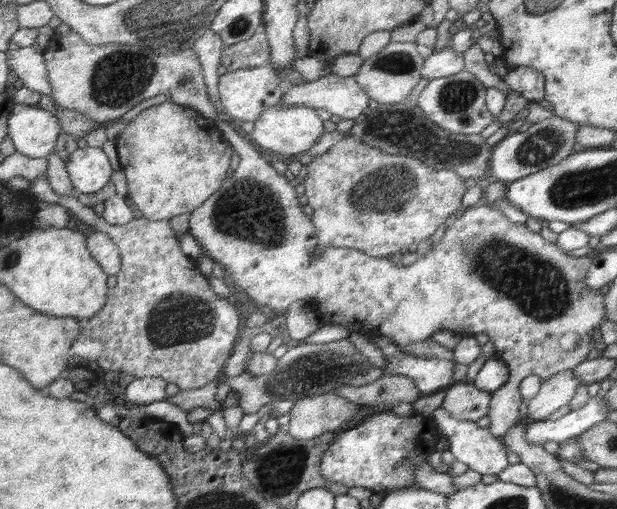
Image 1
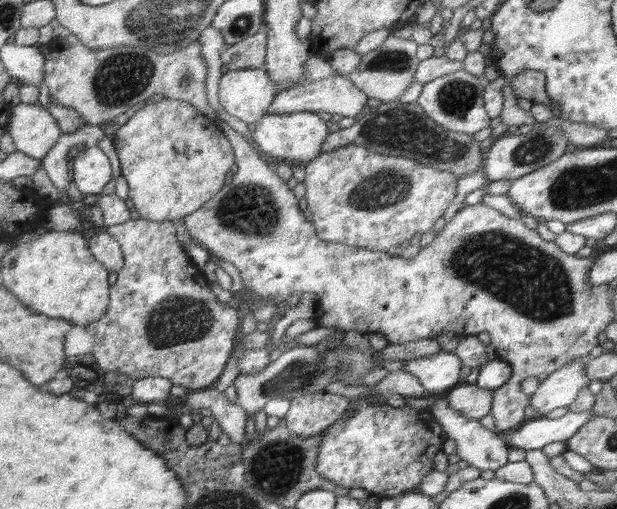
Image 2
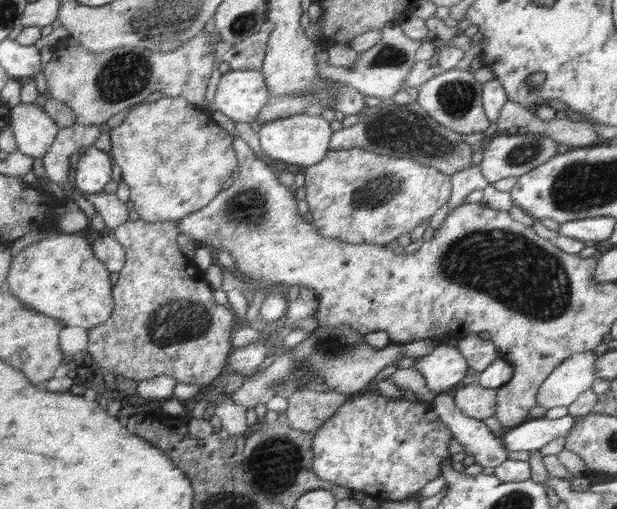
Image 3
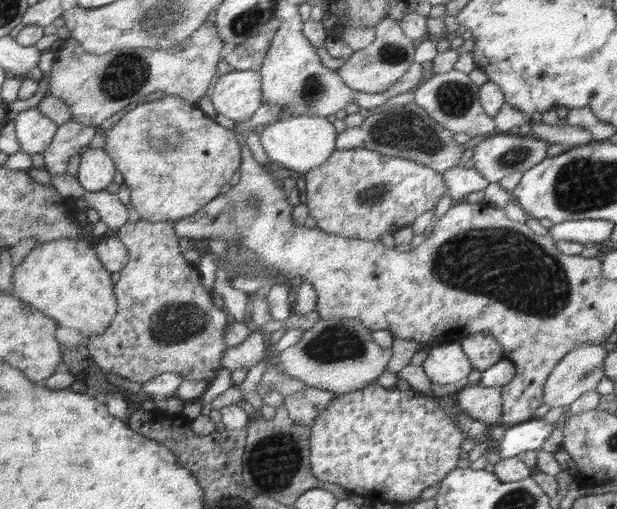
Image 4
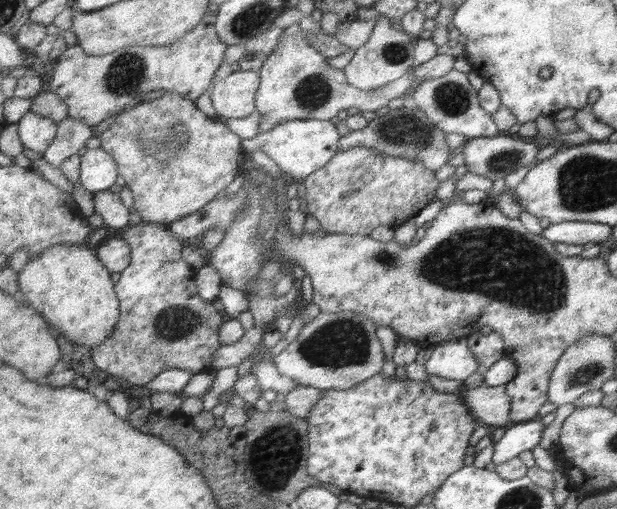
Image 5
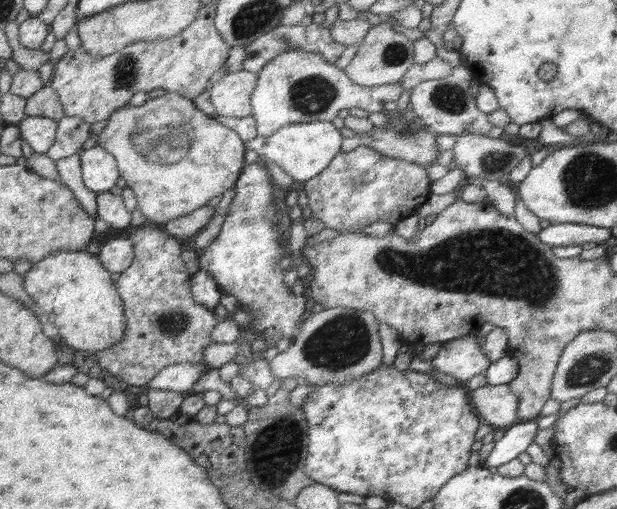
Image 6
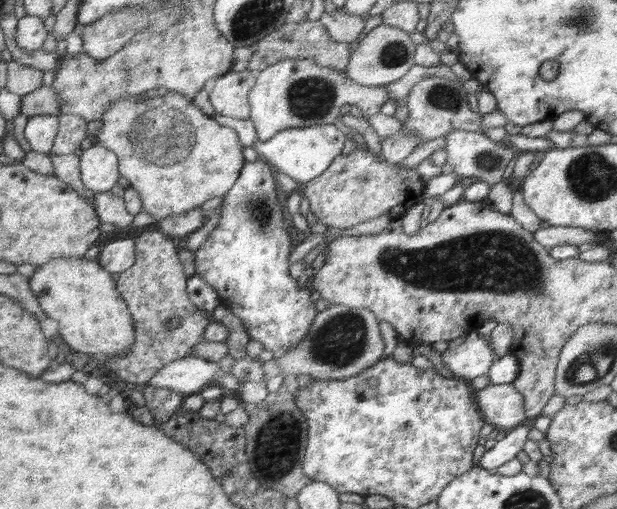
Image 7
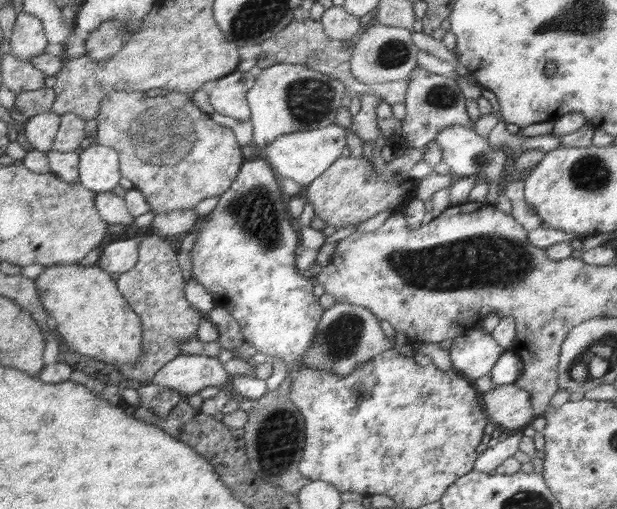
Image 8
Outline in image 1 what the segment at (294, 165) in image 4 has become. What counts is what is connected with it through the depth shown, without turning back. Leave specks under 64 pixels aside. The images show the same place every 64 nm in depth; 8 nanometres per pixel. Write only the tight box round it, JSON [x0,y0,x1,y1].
[249,104,324,156]

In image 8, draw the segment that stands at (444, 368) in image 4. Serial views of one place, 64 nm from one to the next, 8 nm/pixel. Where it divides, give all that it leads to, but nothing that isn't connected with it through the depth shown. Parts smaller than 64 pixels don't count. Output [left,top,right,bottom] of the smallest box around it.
[450,329,503,380]

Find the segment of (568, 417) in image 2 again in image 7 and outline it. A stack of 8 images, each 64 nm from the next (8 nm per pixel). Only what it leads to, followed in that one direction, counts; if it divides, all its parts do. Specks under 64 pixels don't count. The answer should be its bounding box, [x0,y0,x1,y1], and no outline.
[477,421,533,471]

